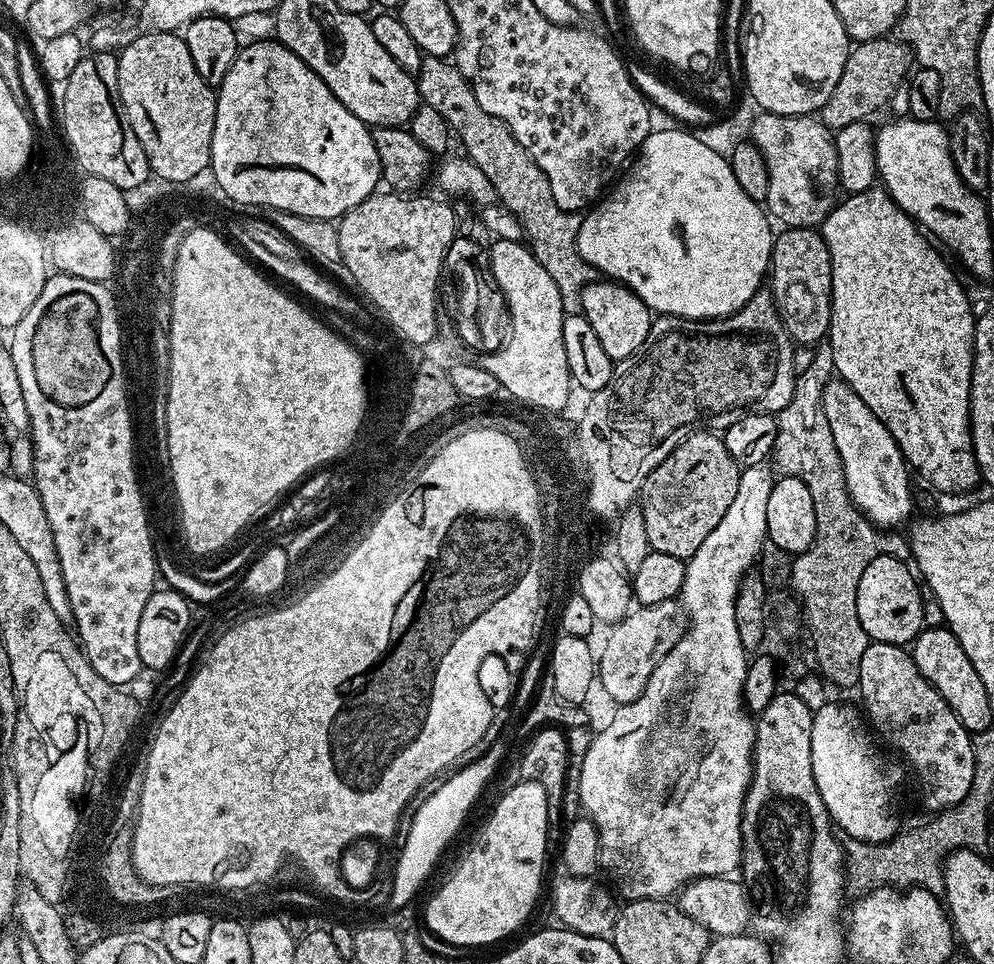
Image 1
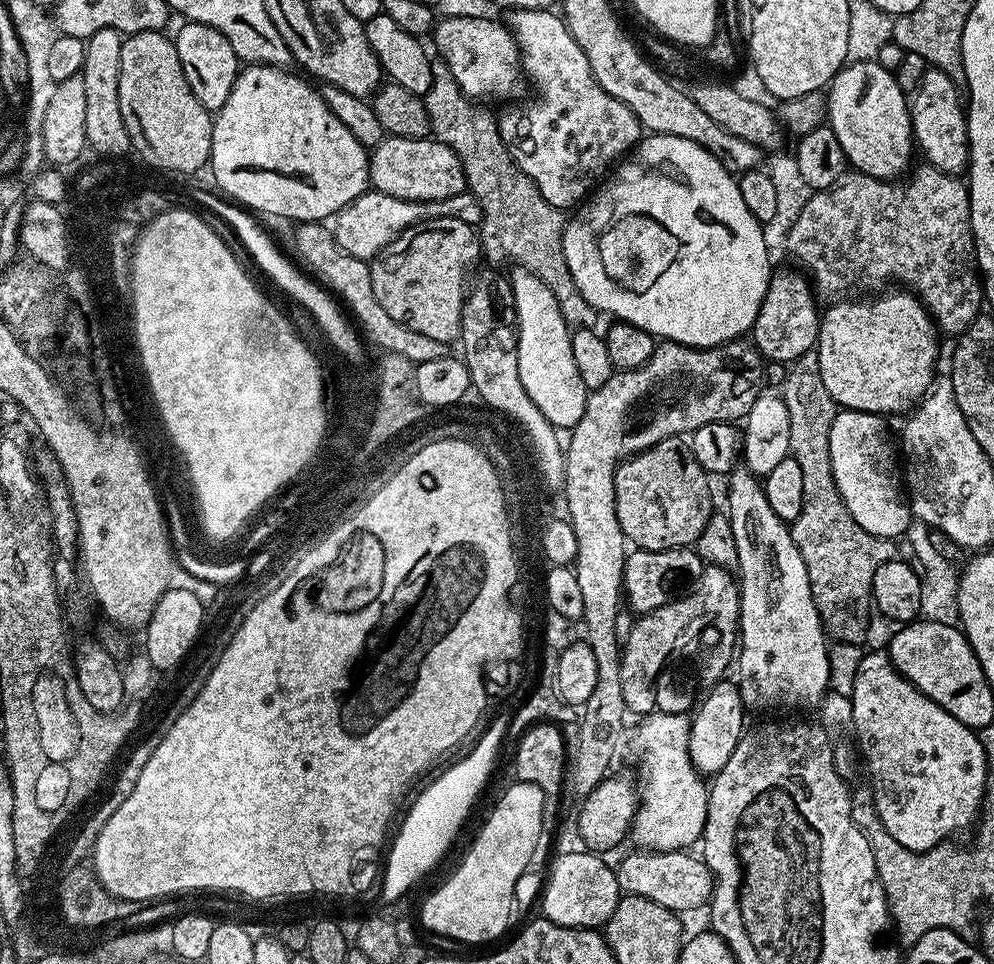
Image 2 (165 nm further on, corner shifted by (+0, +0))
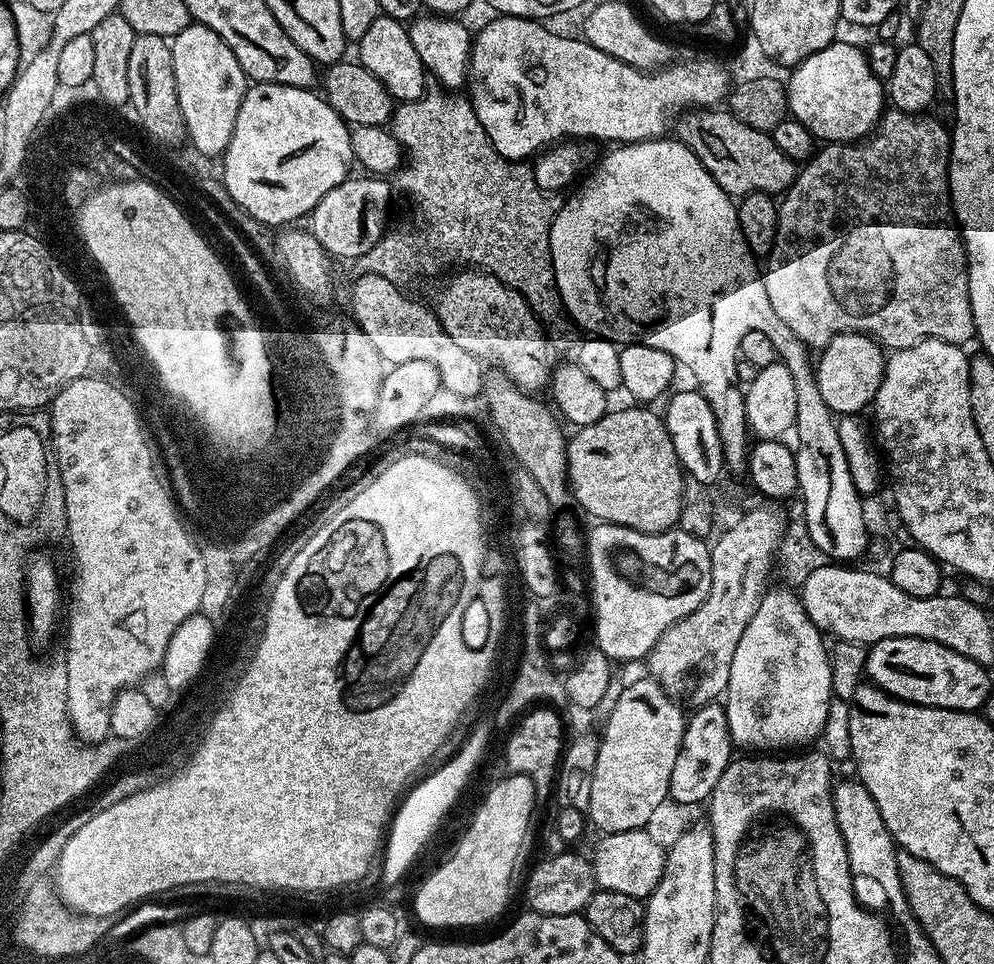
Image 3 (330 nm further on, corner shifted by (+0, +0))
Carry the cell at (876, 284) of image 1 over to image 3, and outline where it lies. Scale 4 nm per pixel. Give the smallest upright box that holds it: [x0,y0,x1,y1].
[814,332,886,414]

